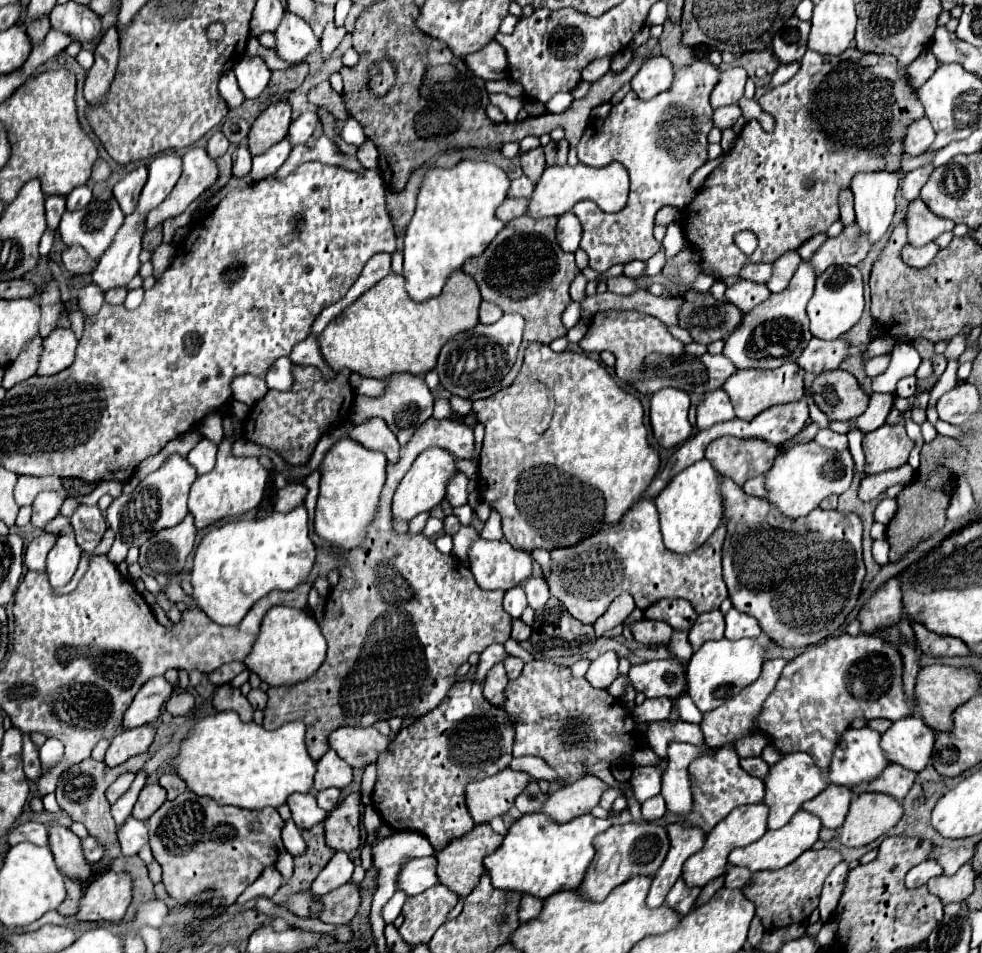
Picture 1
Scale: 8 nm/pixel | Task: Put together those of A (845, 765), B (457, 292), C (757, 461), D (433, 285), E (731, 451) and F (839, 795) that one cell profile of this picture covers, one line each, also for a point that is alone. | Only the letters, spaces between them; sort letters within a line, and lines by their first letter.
A
B
C E
D
F

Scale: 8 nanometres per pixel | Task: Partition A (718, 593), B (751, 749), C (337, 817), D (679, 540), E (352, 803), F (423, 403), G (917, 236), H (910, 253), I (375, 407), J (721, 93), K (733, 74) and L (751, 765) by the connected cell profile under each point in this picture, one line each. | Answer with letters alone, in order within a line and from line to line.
A
B
C E
D
F I
G
H
J K
L

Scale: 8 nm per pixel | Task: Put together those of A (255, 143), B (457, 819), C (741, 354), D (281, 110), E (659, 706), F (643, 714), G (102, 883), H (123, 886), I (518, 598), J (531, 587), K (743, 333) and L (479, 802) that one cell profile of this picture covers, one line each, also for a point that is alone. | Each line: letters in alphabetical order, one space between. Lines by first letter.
A D
B
C K
E F
G H
I
J
L

